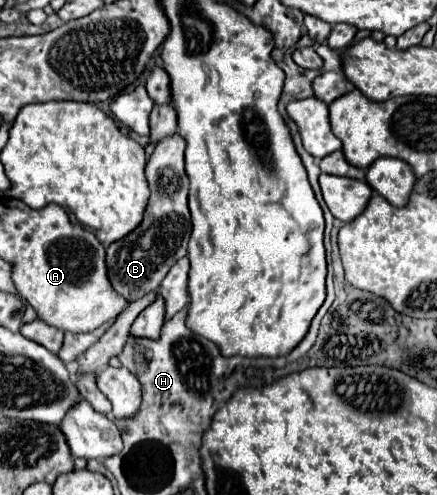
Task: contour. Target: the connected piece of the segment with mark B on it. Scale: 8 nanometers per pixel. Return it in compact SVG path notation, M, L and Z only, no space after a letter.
M176 132L172 136L162 138L148 164L146 178L150 182L150 202L144 216L144 222L130 232L126 238L112 242L106 250L108 276L118 294L122 294L128 302L156 290L168 270L186 256L188 238L192 232L192 220L188 210L188 176L184 170L184 138Z

